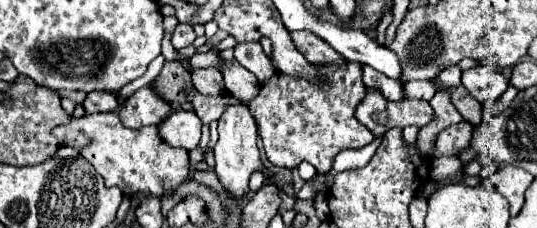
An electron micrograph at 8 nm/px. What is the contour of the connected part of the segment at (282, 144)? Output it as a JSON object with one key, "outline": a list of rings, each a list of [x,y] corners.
{"outline":[[[344,64],[344,66],[322,66],[320,68],[322,76],[328,80],[328,88],[316,88],[306,80],[296,80],[292,76],[276,72],[270,82],[262,84],[260,94],[248,102],[248,108],[258,124],[258,132],[264,142],[266,158],[274,166],[284,166],[284,168],[296,168],[302,160],[308,160],[316,166],[318,172],[326,174],[330,170],[332,158],[346,148],[362,148],[374,140],[374,134],[364,128],[354,116],[354,108],[358,106],[358,92],[366,92],[366,86],[362,81],[362,64]]]}

